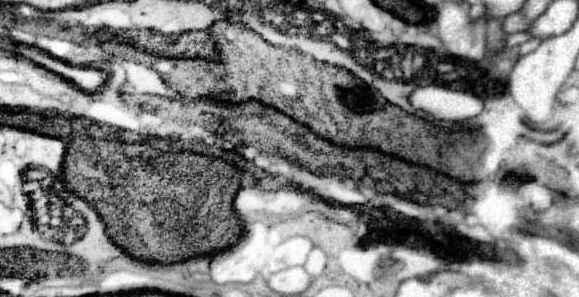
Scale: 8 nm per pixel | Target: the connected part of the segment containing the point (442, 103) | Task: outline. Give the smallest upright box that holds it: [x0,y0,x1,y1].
[409,84,483,124]

